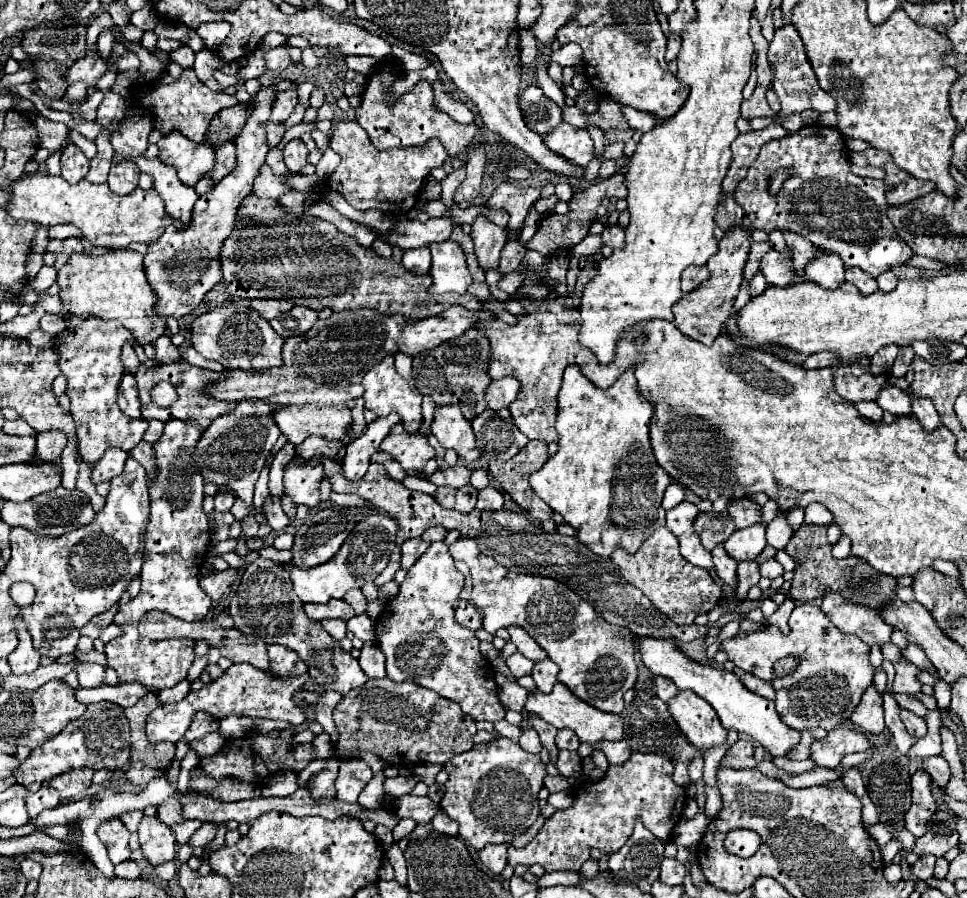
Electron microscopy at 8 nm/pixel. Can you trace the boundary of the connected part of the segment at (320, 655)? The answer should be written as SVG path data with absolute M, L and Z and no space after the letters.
M257 557L241 577L235 597L231 599L229 615L235 621L235 627L245 635L263 637L267 645L283 645L299 653L299 657L311 665L311 677L325 687L325 691L339 691L345 695L347 691L363 685L367 675L359 667L357 659L353 659L347 651L343 651L337 641L321 627L319 621L313 621L305 615L303 603L293 591L293 583L289 573L277 565L275 561Z

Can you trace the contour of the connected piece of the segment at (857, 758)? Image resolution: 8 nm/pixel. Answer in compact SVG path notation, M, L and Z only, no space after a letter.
M865 751L865 753L853 753L853 755L847 755L843 761L841 761L841 767L857 767L857 765L861 765L867 757L871 757L873 753L871 751Z

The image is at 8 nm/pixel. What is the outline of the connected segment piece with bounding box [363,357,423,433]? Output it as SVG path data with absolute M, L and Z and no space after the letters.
M393 357L383 359L379 365L375 365L365 377L363 377L363 387L365 387L365 409L373 411L377 417L385 417L389 413L399 413L403 427L407 433L417 433L421 425L421 393L415 391L395 369Z

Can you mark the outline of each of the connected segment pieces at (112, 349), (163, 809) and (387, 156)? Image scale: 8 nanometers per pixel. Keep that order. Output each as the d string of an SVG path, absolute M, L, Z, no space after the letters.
M89 318L77 331L63 331L57 335L55 347L59 351L59 369L67 377L67 395L71 399L71 415L75 419L79 437L79 455L85 463L97 463L109 447L131 451L147 431L147 419L131 419L117 405L117 387L123 377L121 345L133 341L117 320Z
M165 801L163 805L157 807L157 817L159 821L163 821L165 825L173 825L173 823L181 823L185 821L181 817L181 805L179 801Z
M345 119L335 125L329 147L337 155L341 155L341 163L335 169L335 173L325 181L325 185L341 193L347 199L347 203L359 211L379 209L393 217L403 215L403 203L405 213L415 207L423 179L429 175L433 167L441 167L447 159L447 151L443 149L441 141L427 141L425 145L419 147L399 147L391 151L379 151L371 145L367 131L355 119Z

